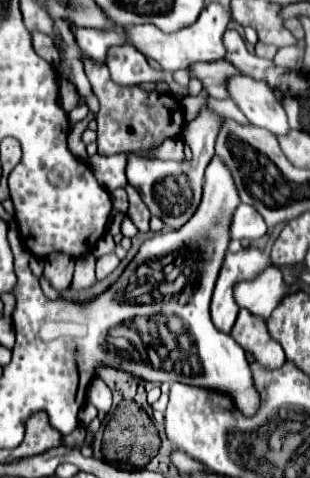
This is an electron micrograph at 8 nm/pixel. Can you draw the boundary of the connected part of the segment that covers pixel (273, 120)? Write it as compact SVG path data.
M230 77L226 81L230 99L238 105L238 109L246 115L248 121L252 121L258 127L268 129L274 135L286 135L288 133L288 121L282 105L276 101L272 87L266 85L266 81L258 81L254 77Z

